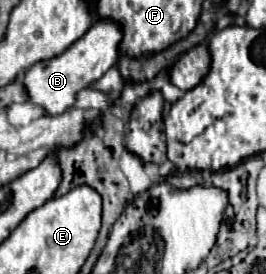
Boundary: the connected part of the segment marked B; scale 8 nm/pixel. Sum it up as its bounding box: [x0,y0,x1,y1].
[23,19,121,115]

